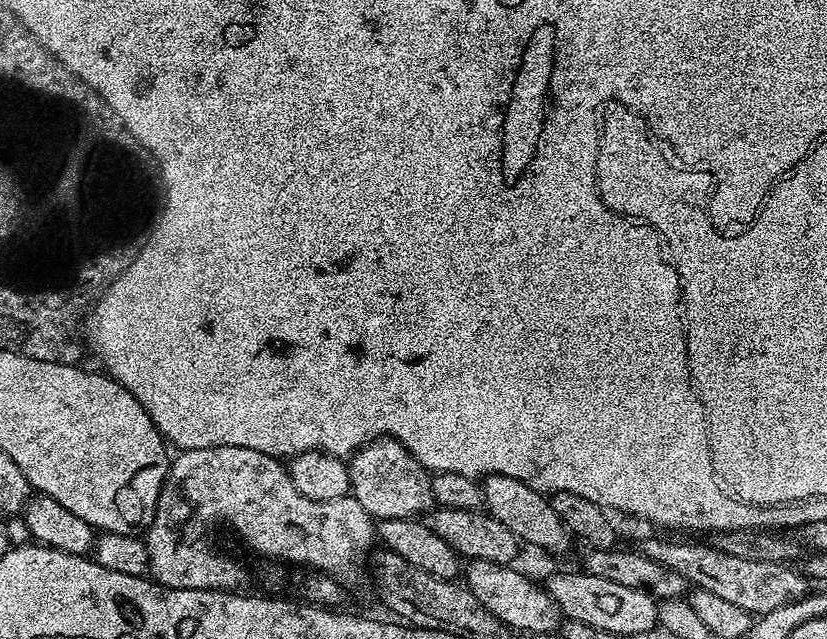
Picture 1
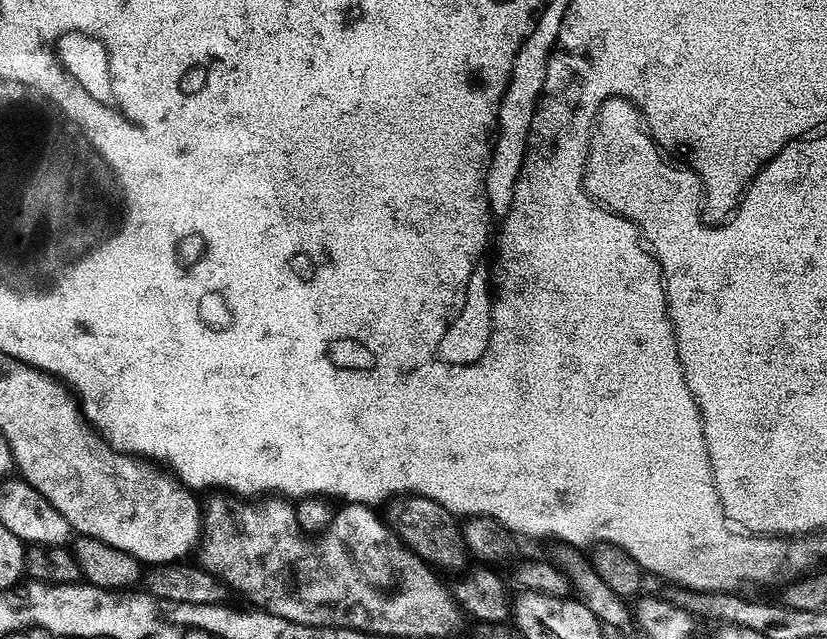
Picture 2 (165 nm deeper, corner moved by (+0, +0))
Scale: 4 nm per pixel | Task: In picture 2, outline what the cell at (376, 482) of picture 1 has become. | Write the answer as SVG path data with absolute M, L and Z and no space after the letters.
M405 496L397 499L392 506L388 516L386 515L387 523L411 552L421 556L425 562L432 565L433 569L439 570L441 573L456 572L455 574L460 574L469 567L470 557L464 541L461 521L449 509L442 507L441 504L430 498L421 496Z

